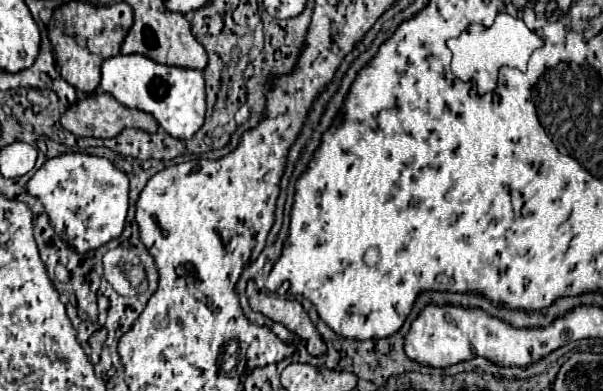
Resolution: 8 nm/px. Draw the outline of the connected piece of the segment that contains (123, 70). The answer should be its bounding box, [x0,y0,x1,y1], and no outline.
[102,53,206,139]

